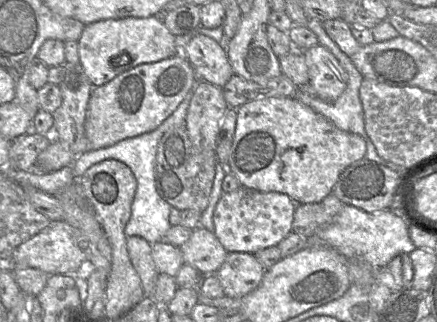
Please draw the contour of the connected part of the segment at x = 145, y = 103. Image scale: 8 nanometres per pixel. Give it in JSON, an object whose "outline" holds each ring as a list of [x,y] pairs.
{"outline":[[[174,55],[158,62],[140,64],[102,86],[93,87],[84,122],[87,151],[112,146],[124,139],[155,130],[177,109],[196,82],[195,69],[188,59]]]}

